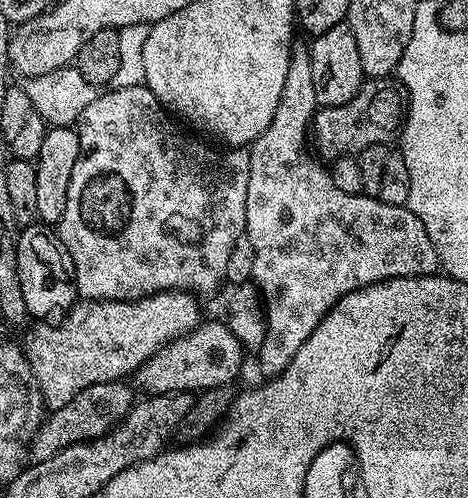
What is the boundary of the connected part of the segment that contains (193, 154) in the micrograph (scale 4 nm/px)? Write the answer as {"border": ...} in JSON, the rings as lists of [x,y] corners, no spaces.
{"border":[[[144,83],[137,86],[118,86],[96,95],[89,106],[79,116],[77,131],[79,134],[79,161],[73,166],[73,178],[69,182],[69,198],[65,198],[65,214],[59,219],[57,235],[71,265],[75,268],[75,290],[85,300],[139,300],[155,292],[215,292],[226,281],[225,266],[229,262],[229,253],[233,251],[233,242],[247,231],[245,222],[245,198],[249,190],[249,151],[246,147],[220,150],[210,148],[191,136],[186,136],[177,125],[159,99],[147,89]]]}

